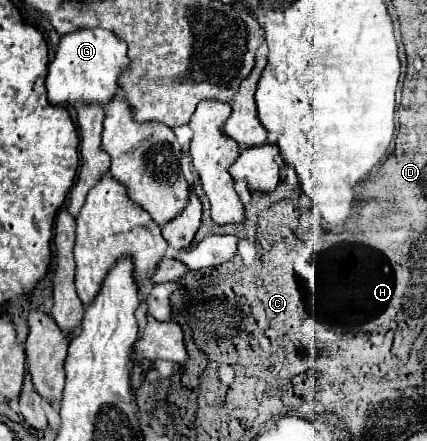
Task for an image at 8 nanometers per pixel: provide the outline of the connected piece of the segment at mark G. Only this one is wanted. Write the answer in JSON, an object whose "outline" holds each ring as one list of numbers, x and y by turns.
{"outline":[[76,29,66,33,58,41,58,49,50,63,46,77,48,99,56,105,74,103,98,103,108,105,108,101,118,91,118,75,128,67,126,43,108,29]]}

